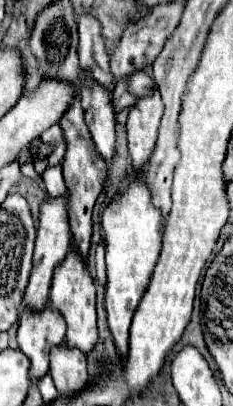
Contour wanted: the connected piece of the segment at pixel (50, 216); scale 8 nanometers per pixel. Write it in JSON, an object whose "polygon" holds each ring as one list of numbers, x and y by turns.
{"polygon":[[68,193,60,197,46,195,40,203,40,217,38,217,38,233,36,233,36,249,34,249,34,269,30,273,30,283,26,287,26,295,22,301,22,307,30,309,42,309,48,301,50,281,54,269,62,263,68,249,72,247,72,229,70,229,70,217,68,217]]}

